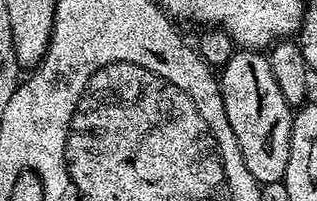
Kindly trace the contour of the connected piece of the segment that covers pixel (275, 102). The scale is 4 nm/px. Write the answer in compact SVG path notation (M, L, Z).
M234 49L231 60L220 67L219 81L227 120L231 124L231 132L235 132L247 172L251 172L258 184L282 181L291 152L295 110L287 104L287 100L283 100L283 92L279 92L268 57L256 50Z

